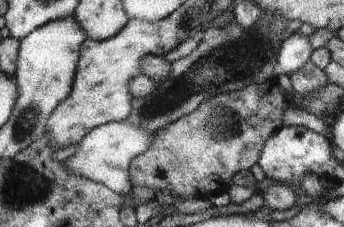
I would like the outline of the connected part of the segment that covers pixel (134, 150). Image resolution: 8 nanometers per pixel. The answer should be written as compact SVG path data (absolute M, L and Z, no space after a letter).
M108 122L93 129L84 140L78 144L78 150L73 157L66 160L74 173L88 177L92 181L108 186L114 193L131 193L129 167L130 162L139 155L145 154L154 143L156 132L148 131L138 125L124 122Z

